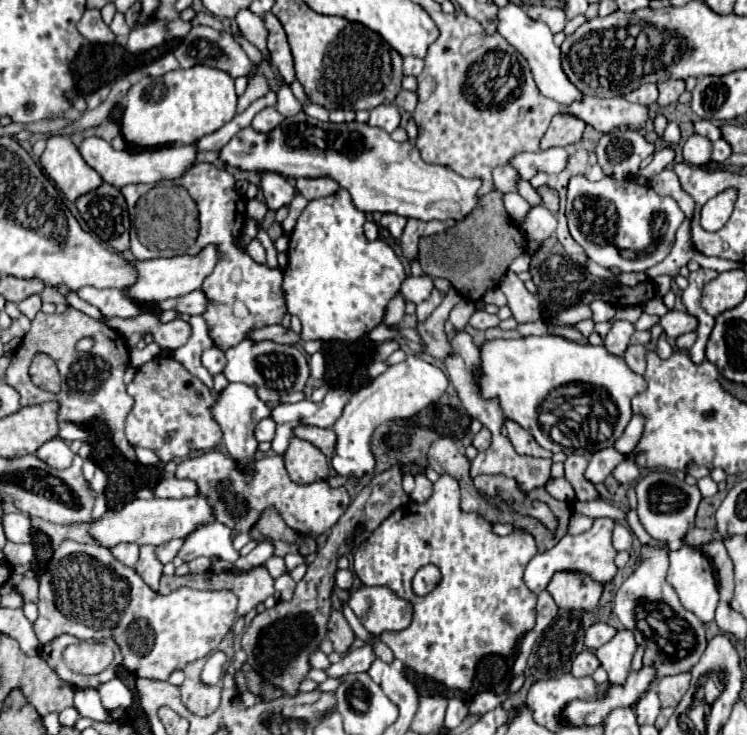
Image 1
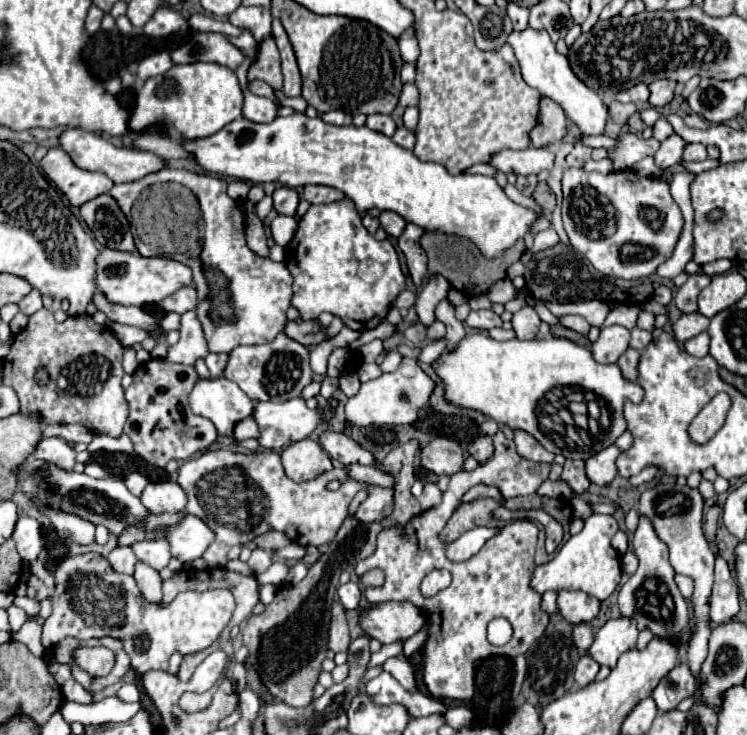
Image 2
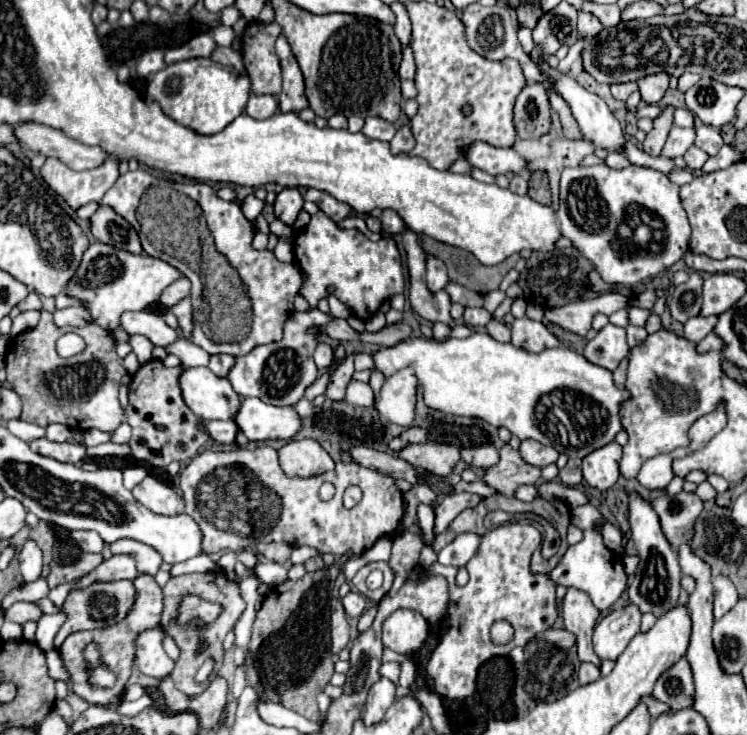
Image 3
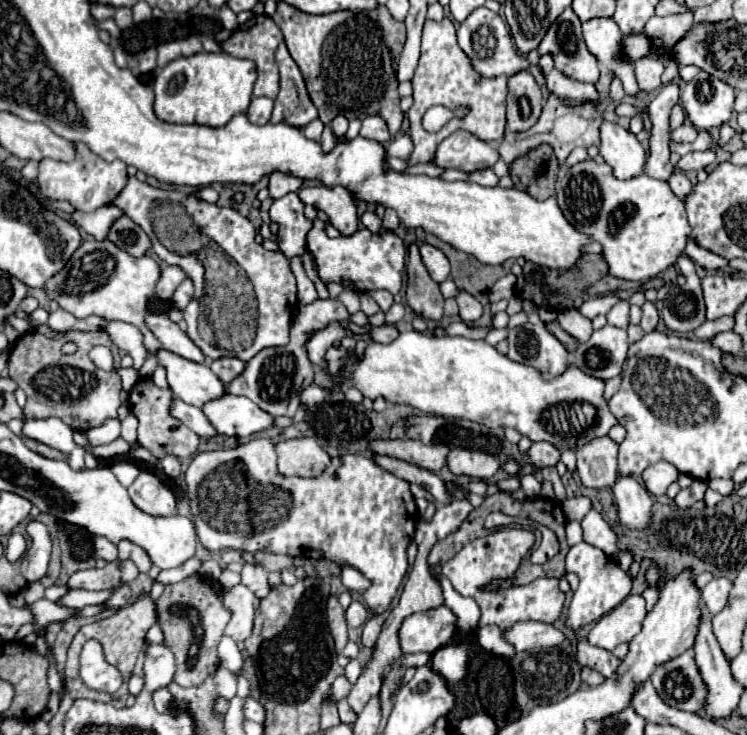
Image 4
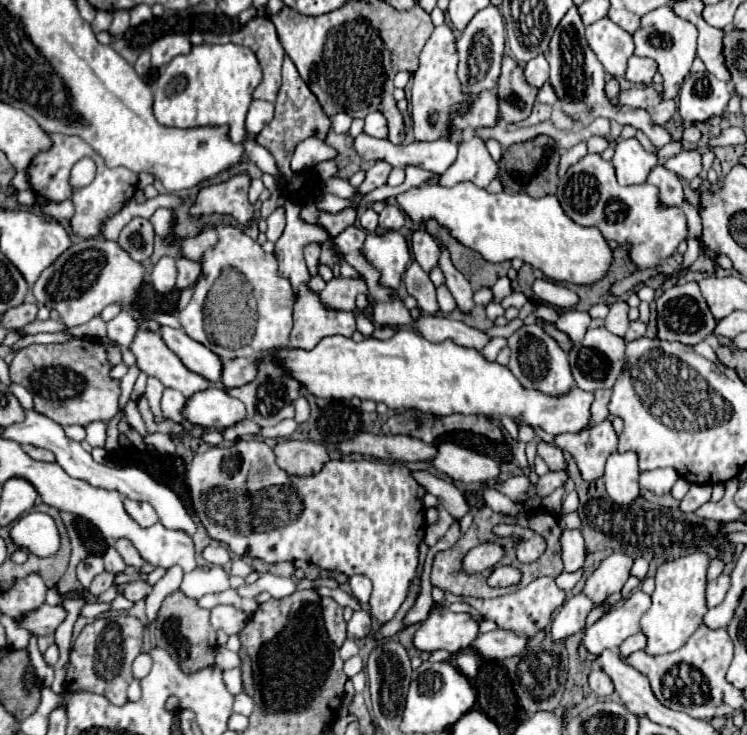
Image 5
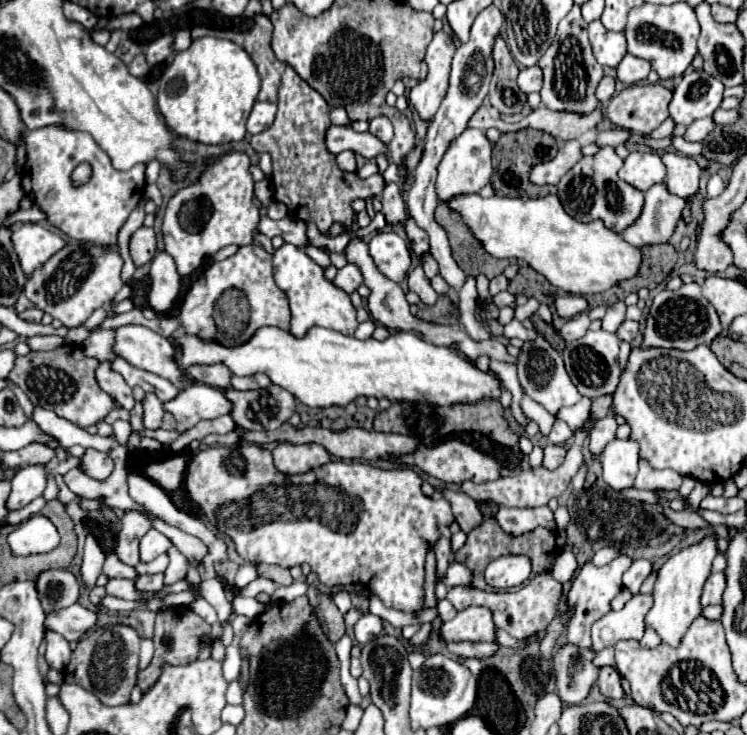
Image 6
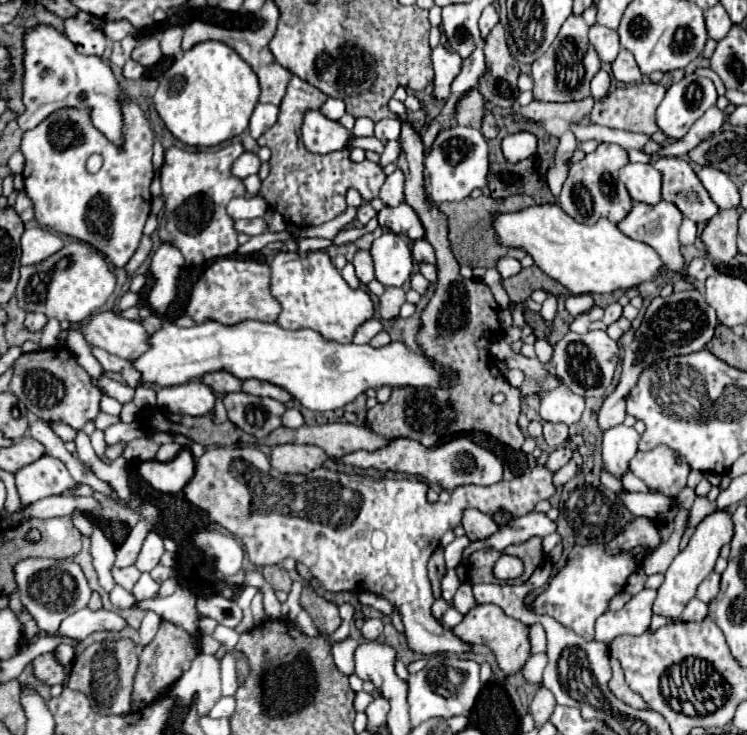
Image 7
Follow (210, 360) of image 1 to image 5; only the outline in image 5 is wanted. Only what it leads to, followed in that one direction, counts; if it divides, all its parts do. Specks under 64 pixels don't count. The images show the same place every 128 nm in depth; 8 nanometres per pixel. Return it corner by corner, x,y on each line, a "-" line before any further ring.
236,358
224,364
224,372
222,372
222,384
226,388
238,388
244,386
248,382
252,382
256,378
258,370
254,366
252,360
246,358

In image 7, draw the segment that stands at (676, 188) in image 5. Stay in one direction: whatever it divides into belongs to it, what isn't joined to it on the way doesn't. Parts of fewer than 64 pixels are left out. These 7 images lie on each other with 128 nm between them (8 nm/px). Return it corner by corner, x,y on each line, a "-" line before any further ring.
662,200
660,204
656,204
656,208
648,208
648,204
632,204
630,214
618,224
618,228
620,228
628,238
640,240
640,242
652,246
652,248
660,254
660,258
664,260
664,264
666,264
672,272
680,274
682,280
690,282
696,289
704,292
704,283
688,276
686,266
684,266
684,254
682,254
682,250
680,250
682,246
680,246
680,240
678,240
678,228
680,228
682,218
684,218
684,216
680,216
680,210
678,210
674,204
668,204
668,202
664,202
664,200

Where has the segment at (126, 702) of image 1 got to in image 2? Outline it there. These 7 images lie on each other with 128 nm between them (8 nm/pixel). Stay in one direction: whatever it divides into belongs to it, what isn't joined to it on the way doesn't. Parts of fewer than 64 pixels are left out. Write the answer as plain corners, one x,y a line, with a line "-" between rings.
122,684
118,690
118,698
124,702
138,702
140,700
140,690
136,684

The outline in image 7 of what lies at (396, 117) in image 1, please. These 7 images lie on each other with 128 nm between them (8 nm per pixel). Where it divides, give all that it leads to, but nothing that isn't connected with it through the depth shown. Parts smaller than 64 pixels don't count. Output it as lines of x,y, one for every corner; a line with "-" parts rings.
380,120
380,122
376,122
376,138
380,138
382,142
398,138
400,130
402,130
402,120

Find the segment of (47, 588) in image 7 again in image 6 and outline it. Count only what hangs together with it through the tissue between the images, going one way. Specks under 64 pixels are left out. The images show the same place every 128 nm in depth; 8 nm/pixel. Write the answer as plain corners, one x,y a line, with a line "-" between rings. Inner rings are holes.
66,568
42,570
36,578
38,600
46,614
68,608
80,598
80,580
-
46,630
44,638
46,638
46,644
48,644
48,648
46,648
46,660
48,660
50,668
62,672
68,666
70,656
72,656
70,644
60,634
56,634
54,630

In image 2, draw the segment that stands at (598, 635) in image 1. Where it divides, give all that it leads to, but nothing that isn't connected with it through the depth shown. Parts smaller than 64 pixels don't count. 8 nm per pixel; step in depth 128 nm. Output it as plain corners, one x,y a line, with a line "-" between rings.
578,624
578,626
574,626
574,630
572,630
572,642
574,642
574,646
576,646
582,654
588,652
592,640
594,640
594,638
592,638
592,630
590,630
588,624

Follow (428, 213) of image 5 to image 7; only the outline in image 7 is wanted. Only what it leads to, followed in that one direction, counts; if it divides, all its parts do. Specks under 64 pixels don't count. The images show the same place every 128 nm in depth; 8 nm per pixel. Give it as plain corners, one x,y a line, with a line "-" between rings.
538,204
522,212
498,214
494,228
504,246
524,248
548,276
564,284
572,294
636,288
656,280
664,270
664,262
654,248
624,236
610,220
600,218
594,226
586,226
570,218
558,204

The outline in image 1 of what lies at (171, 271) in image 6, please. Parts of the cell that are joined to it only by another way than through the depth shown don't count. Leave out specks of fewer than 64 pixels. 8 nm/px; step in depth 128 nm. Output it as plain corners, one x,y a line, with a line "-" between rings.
194,290
190,294
184,294
184,296
178,296
178,298
168,298
158,304
162,310
174,310
178,314
184,314
184,316
194,316
194,314
202,314
204,308
206,308
206,298
204,298
204,292
202,290

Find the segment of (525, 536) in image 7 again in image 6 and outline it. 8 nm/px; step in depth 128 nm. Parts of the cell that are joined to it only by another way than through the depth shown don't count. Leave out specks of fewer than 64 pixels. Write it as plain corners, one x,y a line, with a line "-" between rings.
500,506
496,520
500,528
504,530
504,534
508,536
522,536
540,526
548,530
556,530
556,520
548,506
540,506
540,508
504,508

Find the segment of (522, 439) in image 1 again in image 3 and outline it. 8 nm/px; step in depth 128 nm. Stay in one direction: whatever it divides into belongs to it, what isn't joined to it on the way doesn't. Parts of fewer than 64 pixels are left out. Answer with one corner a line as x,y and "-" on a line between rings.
522,440
520,454
528,464
536,468
546,468
548,464
554,464
560,456
552,446
544,446
538,440

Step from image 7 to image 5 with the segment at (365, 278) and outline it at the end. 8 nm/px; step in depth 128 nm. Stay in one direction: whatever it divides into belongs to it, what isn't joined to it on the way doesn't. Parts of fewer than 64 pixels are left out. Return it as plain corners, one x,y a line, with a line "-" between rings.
332,278
326,288
320,292
320,300
330,308
340,310
356,310
356,296
360,292
368,294
368,288
362,278

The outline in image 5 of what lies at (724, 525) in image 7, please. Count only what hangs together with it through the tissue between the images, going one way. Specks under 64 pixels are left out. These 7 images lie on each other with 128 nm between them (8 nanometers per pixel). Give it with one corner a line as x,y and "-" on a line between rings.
696,552
690,556
682,556
670,562
664,562
656,572
656,590
652,594
652,606
642,616
642,632
648,636
646,652
656,654
668,654
678,648
682,648
696,632
696,628
702,624
702,618
706,614
706,570
708,570
710,558
706,552

